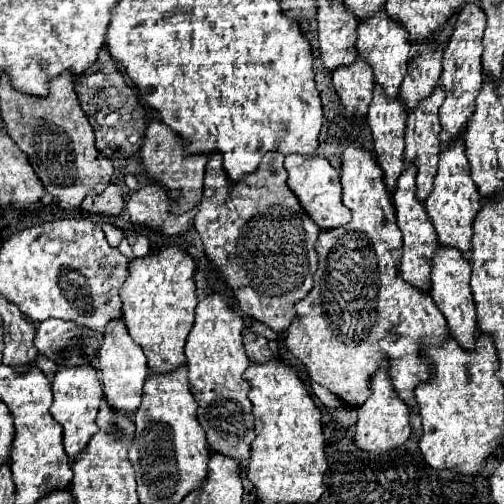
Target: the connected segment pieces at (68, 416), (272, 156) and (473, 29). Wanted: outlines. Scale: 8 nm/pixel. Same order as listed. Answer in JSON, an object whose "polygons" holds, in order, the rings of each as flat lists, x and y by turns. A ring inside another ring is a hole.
{"polygons":[[[91,365,61,367,55,373,51,385,53,385,51,415,63,427,63,443,65,443,67,457,75,459,85,449,89,439,97,433,95,417,97,417,97,411,99,411,99,401,103,397,103,389,101,389,101,383,97,379,97,371]],[[269,151,269,153,263,155,261,165,259,165,253,173,245,175,241,181,229,181,229,177,227,177,227,173,225,173,225,169,223,169,223,155,221,155,221,153,211,153,211,155,209,155,207,169,205,169,203,199,201,199,201,205,199,205,199,213,195,215,195,229,197,229,199,235,201,235,205,253,207,253,207,257,209,257,209,261,221,271,223,279,227,281,227,285,235,291,235,297,237,297,237,303,239,303,241,311,243,311,245,315,251,315,251,317,255,317,257,321,265,323,265,325,271,327,273,331,283,331,283,329,287,329,287,327,291,325,291,321,293,321,293,317,295,317,293,305,295,305,299,299,303,299,303,297,313,289,313,275,315,275,315,269,317,269,315,241,317,241,317,235,319,235,319,227,317,227,315,221,307,215,307,211,301,207,301,203,299,203,299,199,293,195,293,191,287,187,287,171,285,171,285,167,283,167,283,159,285,159,283,153,279,153,279,151,277,151,277,153]],[[465,3,455,21,453,35,447,43,447,49,443,53,443,73,441,73,441,85,447,91,447,97,443,105,439,107,441,117,441,143,449,141,449,137,457,137,461,133,475,109,475,97,479,93,481,81,483,81,483,69,481,69,481,53,483,53,483,31,487,27,487,17,483,9,475,3]]]}

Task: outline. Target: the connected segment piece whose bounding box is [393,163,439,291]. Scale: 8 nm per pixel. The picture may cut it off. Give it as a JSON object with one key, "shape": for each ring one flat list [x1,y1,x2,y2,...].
{"shape":[[411,163,405,165,401,171,395,193,393,193,393,205,397,211,397,225,403,233,403,259,401,259,401,275,405,275,405,281,411,285,429,291,429,261,439,245,437,233,433,229,433,223,429,221,427,211,423,209,423,203,417,201,417,191,415,191,415,167]]}

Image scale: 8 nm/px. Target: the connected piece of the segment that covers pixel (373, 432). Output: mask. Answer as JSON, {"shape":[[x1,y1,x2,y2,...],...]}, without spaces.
{"shape":[[383,359,379,369,373,373,373,377,369,379,369,389,371,389,371,397,357,409,357,423,355,423,355,443,359,449,381,457,391,449,397,449,399,445,403,445,409,437,411,437,411,409,409,405,399,399,397,391,391,385,391,377,389,377,389,361]]}

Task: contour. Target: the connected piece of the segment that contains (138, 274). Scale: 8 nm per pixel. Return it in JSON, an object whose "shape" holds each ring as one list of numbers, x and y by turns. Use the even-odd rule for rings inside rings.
{"shape":[[179,245,149,251,145,257,129,261,129,277,121,287,123,319,129,335,141,345,153,373,173,371,187,363,183,347,193,325,197,287,193,279,195,261]]}

